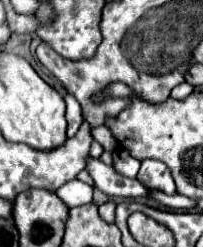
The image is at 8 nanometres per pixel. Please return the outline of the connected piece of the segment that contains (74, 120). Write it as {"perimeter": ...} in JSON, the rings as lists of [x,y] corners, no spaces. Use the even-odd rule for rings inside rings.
{"perimeter":[[[68,94],[64,100],[66,100],[66,122],[68,122],[68,130],[66,130],[66,134],[68,134],[68,136],[74,136],[74,134],[78,132],[80,124],[84,122],[84,118],[82,118],[82,110],[80,110],[80,104],[74,100],[74,96]]]}

